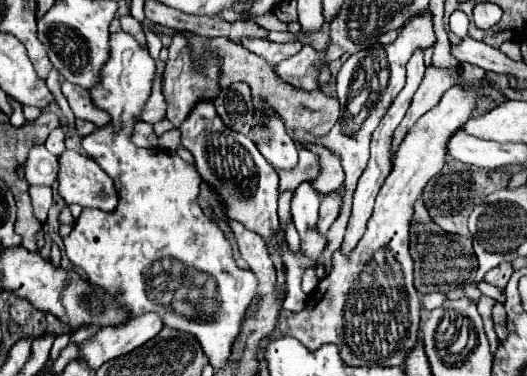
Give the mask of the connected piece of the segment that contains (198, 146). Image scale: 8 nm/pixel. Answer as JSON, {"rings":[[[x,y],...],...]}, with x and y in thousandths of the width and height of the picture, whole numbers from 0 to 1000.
{"rings":[[[385,263],[378,269],[362,301],[351,311],[351,322],[340,332],[340,348],[343,348],[343,380],[347,391],[355,391],[366,418],[370,418],[370,444],[374,455],[381,460],[385,481],[400,487],[416,519],[419,519],[419,535],[427,540],[431,551],[431,572],[435,582],[446,582],[454,593],[461,593],[469,609],[491,620],[499,636],[507,641],[522,641],[522,657],[529,657],[529,678],[537,689],[537,705],[541,705],[541,721],[545,721],[545,790],[537,801],[537,822],[545,827],[571,827],[579,816],[579,795],[583,785],[575,779],[571,769],[571,742],[575,742],[575,726],[579,715],[598,715],[609,705],[609,678],[605,689],[583,689],[583,678],[575,684],[571,668],[552,668],[548,662],[548,646],[541,641],[541,630],[529,625],[529,588],[526,588],[526,519],[529,519],[529,465],[526,455],[499,423],[499,412],[491,412],[484,380],[469,364],[469,359],[457,359],[457,354],[446,354],[438,343],[431,343],[423,332],[423,322],[416,316],[416,306],[408,301],[408,285],[404,285],[404,269],[400,263]]]}

